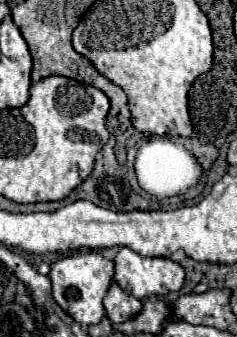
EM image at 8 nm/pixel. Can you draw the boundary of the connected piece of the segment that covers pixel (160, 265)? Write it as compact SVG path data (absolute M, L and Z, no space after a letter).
M120 248L114 258L114 282L128 294L144 300L154 296L166 296L178 292L184 286L184 268L168 258L146 258L130 248Z

